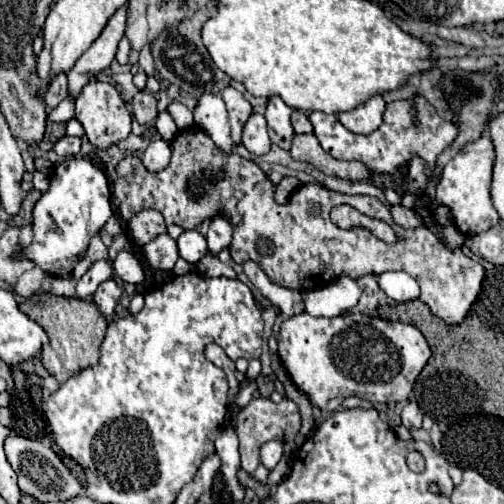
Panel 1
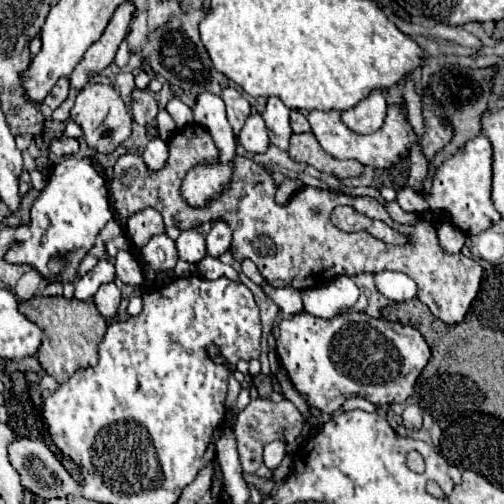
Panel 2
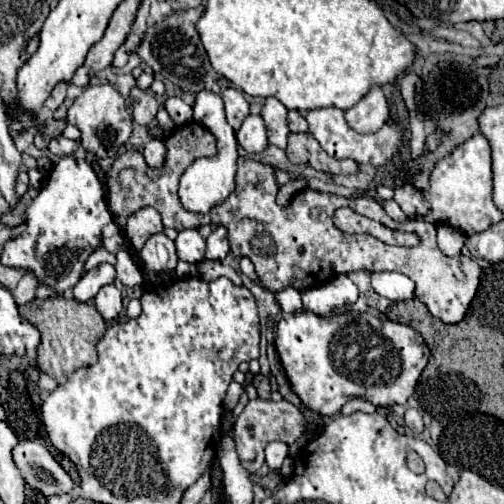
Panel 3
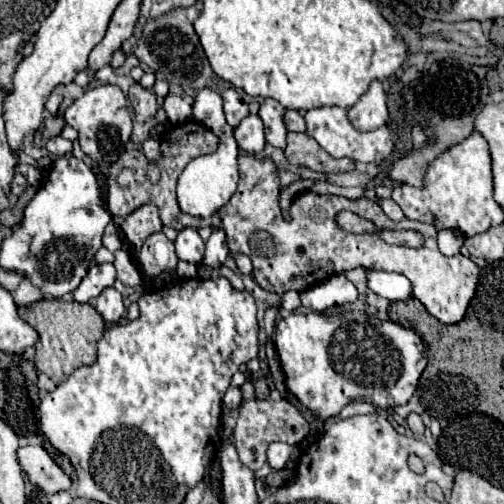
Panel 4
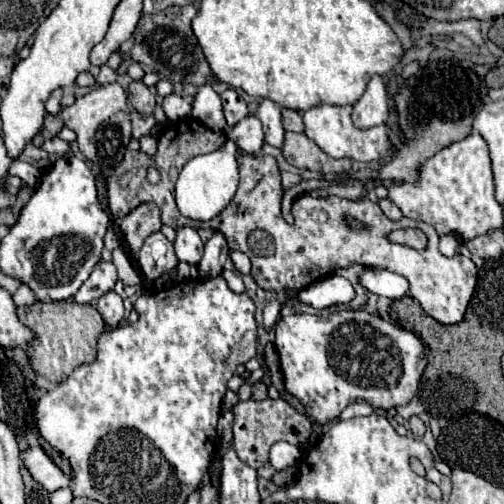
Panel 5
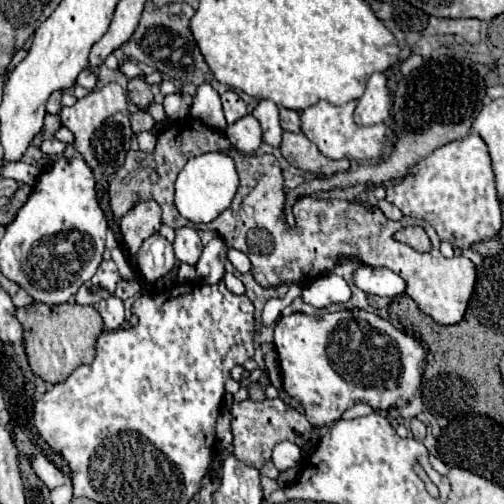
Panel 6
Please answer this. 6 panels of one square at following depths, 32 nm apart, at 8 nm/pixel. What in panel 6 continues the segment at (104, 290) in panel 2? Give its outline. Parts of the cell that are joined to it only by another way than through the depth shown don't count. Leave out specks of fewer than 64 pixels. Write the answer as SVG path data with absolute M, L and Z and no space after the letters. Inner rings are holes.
M108 296L108 300L100 300L98 304L98 312L104 320L104 326L108 330L116 330L124 324L124 304L118 296Z

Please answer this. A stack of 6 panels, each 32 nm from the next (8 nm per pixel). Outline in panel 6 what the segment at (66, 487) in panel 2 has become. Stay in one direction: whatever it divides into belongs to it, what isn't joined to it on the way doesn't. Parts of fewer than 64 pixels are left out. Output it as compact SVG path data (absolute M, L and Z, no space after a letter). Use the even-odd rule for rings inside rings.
M36 454L30 460L30 464L32 464L34 474L48 486L48 490L54 490L54 488L66 484L66 476L44 454Z

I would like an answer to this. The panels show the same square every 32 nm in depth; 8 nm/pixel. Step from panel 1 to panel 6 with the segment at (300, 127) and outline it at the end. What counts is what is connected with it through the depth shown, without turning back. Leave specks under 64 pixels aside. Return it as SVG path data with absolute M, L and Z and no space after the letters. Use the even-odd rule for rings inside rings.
M280 108L280 124L284 130L290 132L300 132L300 114L296 110L288 110L288 108Z

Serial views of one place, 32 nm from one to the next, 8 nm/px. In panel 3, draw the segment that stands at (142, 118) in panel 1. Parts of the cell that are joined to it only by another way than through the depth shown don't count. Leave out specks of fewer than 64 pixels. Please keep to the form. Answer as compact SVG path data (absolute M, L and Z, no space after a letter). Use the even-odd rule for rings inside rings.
M132 88L130 92L130 100L132 100L132 116L134 116L134 122L146 126L150 124L154 118L156 118L156 112L158 112L158 100L154 96L154 92L150 90L140 90L140 88Z

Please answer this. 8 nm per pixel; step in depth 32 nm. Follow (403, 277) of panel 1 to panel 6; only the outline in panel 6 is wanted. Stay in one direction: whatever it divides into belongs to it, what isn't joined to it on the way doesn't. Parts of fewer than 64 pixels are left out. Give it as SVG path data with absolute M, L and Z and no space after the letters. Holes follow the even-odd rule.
M360 266L360 270L356 270L356 274L354 274L354 282L360 290L364 290L368 294L388 296L388 298L402 296L406 290L404 280L388 268Z

